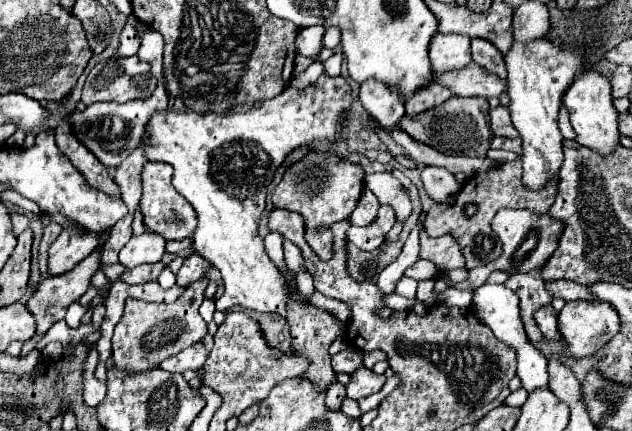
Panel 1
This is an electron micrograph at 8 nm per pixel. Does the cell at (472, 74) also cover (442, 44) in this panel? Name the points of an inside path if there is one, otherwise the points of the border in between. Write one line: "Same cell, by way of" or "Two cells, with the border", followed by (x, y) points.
Two cells, with the border (432, 70), (447, 72), (465, 68), (465, 65), (468, 65), (472, 62)

